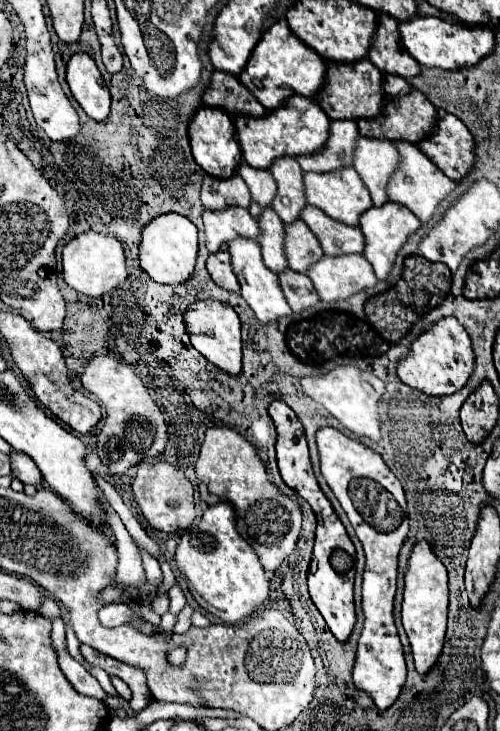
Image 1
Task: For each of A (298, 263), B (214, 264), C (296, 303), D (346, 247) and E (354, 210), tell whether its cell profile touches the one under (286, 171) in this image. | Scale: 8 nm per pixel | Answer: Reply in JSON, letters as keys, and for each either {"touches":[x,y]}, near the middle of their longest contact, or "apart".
{"A":{"touches":[292,221]},"B":"apart","C":"apart","D":{"touches":[300,210]},"E":{"touches":[304,188]}}

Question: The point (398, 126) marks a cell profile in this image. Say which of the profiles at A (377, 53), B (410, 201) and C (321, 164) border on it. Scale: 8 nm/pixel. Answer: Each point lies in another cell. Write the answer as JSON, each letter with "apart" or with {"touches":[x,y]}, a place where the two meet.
{"A":{"touches":[396,75]},"B":{"touches":[405,140]},"C":{"touches":[357,128]}}

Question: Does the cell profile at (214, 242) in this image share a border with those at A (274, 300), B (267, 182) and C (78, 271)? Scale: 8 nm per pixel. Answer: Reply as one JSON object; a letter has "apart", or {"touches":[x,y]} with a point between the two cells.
{"A":{"touches":[242,236]},"B":{"touches":[250,213]},"C":"apart"}

